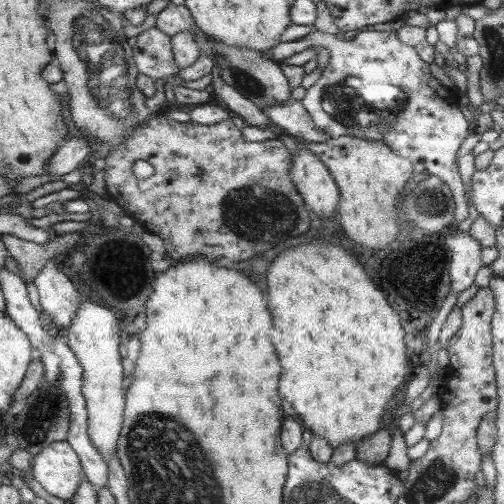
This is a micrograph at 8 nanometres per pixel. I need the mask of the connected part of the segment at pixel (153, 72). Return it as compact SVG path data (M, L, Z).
M155 27L147 28L136 36L134 59L139 73L154 81L157 78L173 79L180 70L173 60L170 37Z

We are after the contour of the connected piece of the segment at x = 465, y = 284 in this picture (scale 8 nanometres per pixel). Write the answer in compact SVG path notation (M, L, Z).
M455 230L453 234L445 236L447 250L451 251L449 258L450 291L458 294L468 289L481 270L481 246L470 237L468 232L461 233Z

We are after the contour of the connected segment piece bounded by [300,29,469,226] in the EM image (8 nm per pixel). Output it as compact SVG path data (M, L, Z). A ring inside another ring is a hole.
M315 29L315 44L329 52L328 63L322 68L315 83L304 91L301 106L309 114L313 124L330 138L347 135L383 141L395 154L410 160L416 173L425 177L436 176L448 186L454 201L453 225L468 217L464 198L463 181L459 176L457 150L467 136L469 124L465 116L457 110L457 98L445 92L429 74L429 65L421 59L411 45L403 44L395 31L358 31L353 39L345 41L339 33L326 31L323 34Z

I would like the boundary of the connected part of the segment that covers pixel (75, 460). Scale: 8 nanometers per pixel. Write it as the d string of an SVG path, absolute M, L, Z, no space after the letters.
M57 441L34 455L30 473L49 494L70 503L82 484L82 460L67 441Z

